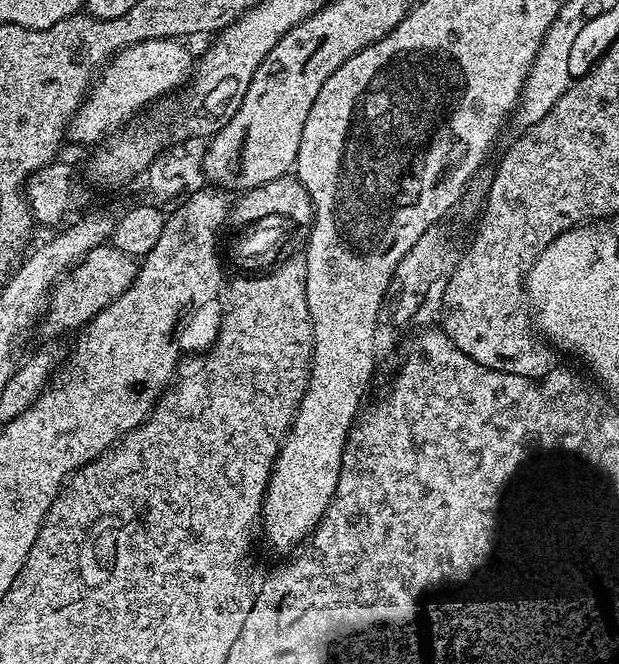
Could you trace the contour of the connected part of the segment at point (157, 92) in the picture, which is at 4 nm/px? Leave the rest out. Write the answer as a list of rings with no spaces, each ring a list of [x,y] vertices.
[[[176,38],[147,40],[131,44],[129,48],[116,53],[104,65],[98,79],[89,88],[76,116],[68,124],[67,139],[76,144],[99,145],[105,138],[125,127],[133,118],[139,117],[139,112],[147,104],[152,104],[159,96],[174,91],[183,80],[185,83],[189,79],[194,60],[193,57],[188,57],[188,48],[184,44],[187,43]]]

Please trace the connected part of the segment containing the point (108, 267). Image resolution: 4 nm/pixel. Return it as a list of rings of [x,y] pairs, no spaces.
[[[111,244],[100,245],[90,250],[68,273],[57,281],[57,284],[49,293],[48,307],[40,322],[40,331],[46,336],[58,336],[70,330],[83,329],[84,325],[98,315],[102,309],[108,308],[110,302],[116,301],[133,284],[139,272],[139,263],[135,257],[118,250]]]

